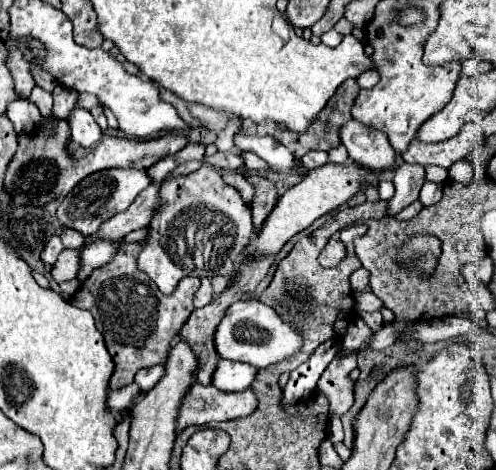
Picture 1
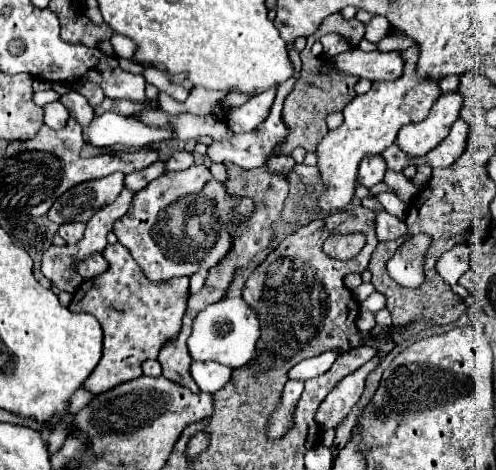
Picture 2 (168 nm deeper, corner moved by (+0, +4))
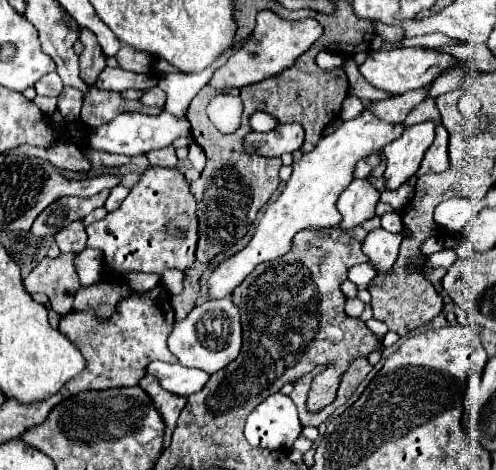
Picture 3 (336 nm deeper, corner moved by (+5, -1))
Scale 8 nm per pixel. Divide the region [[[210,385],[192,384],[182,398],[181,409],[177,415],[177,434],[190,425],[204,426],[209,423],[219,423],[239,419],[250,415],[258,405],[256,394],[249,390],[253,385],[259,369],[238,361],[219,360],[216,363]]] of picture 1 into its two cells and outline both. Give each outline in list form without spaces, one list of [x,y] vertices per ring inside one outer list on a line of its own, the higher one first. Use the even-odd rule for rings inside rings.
[[[219,360],[216,363],[211,385],[226,393],[249,390],[259,369],[238,361]]]
[[[192,384],[182,398],[177,415],[177,434],[190,425],[204,426],[250,415],[258,405],[251,390],[226,393],[213,385]]]

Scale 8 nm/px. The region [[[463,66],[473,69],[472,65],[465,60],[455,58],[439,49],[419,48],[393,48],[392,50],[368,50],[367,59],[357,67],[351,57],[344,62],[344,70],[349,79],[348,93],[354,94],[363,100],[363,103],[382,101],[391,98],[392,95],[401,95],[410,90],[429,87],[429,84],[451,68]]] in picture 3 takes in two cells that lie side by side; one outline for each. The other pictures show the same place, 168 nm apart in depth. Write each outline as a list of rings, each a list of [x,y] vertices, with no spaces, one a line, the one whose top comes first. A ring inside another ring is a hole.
[[[393,48],[392,50],[368,50],[367,59],[358,67],[359,73],[369,85],[380,90],[386,90],[392,95],[401,95],[410,90],[417,90],[429,87],[429,84],[444,73],[451,71],[451,68],[463,66],[466,69],[473,69],[472,65],[465,60],[455,58],[439,49],[419,48]]]
[[[347,57],[344,62],[344,70],[349,79],[348,93],[354,94],[357,98],[363,100],[363,103],[382,101],[392,97],[392,94],[386,90],[380,90],[369,85],[364,78],[361,77],[355,61],[351,57]]]

